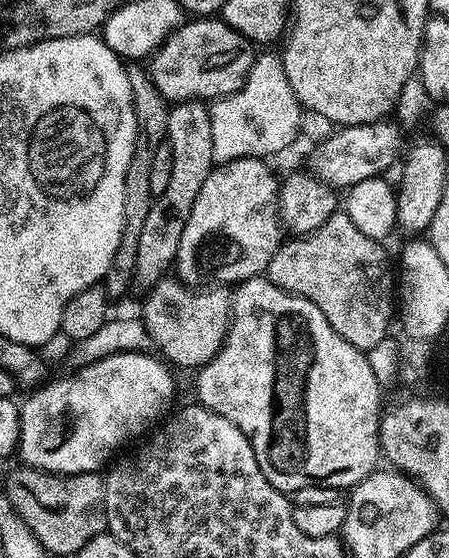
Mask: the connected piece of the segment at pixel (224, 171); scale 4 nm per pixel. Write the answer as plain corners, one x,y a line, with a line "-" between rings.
244,156
214,167
209,173
207,182
203,182
203,190
199,190
199,198
195,198
191,206
191,218
187,218
187,226
183,226
183,238
179,238
175,266
181,270
182,277
202,272
217,280
240,282
268,269
275,250
283,242
283,221
279,176
265,164
268,163
264,159

